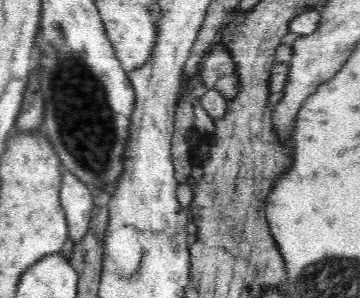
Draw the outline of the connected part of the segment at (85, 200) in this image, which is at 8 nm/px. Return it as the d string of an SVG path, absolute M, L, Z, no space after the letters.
M65 170L61 179L60 204L65 212L68 236L75 245L86 236L94 216L93 194L81 180Z

